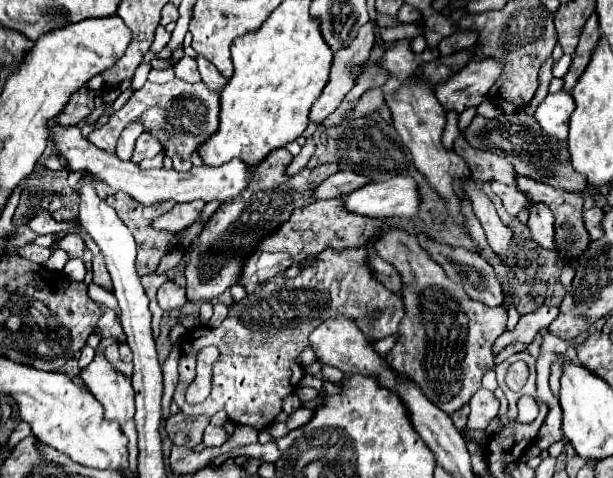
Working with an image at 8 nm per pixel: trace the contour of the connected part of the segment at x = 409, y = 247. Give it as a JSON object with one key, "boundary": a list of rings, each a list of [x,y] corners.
{"boundary":[[[386,229],[372,247],[402,277],[404,319],[398,327],[398,341],[386,353],[392,369],[412,379],[422,393],[452,415],[466,405],[480,389],[480,379],[494,367],[492,343],[506,331],[506,311],[502,307],[486,307],[466,295],[462,285],[450,281],[444,269],[430,259],[418,245],[418,239],[402,229]]]}

